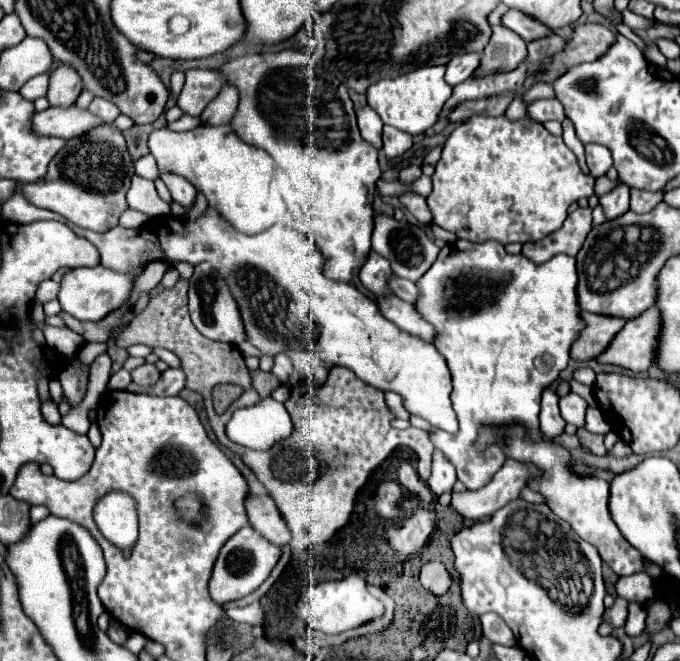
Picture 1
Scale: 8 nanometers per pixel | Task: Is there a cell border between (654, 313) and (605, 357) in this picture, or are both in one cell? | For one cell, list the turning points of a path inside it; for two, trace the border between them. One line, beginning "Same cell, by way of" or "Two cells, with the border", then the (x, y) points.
Same cell, by way of (635, 338)

